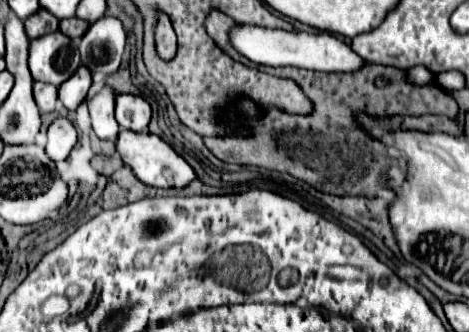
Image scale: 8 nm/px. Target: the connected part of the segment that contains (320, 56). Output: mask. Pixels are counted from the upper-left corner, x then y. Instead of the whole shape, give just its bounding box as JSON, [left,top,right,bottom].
[229,22,365,72]

